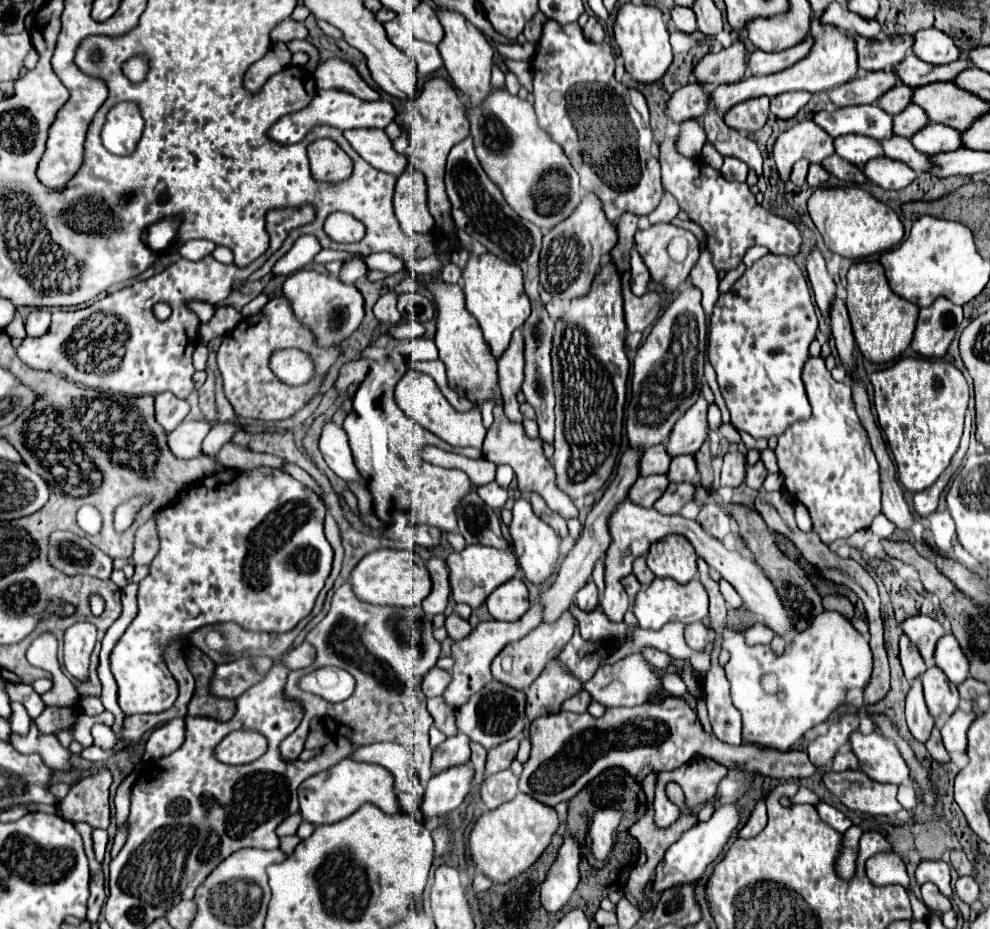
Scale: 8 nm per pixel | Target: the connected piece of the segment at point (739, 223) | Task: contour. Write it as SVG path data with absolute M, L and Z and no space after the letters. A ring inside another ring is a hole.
M666 136L660 142L658 158L662 166L662 186L678 200L680 210L684 210L692 222L704 228L706 248L712 254L712 264L718 272L734 270L742 262L746 250L752 246L764 246L776 256L796 258L800 254L802 234L794 222L780 218L758 204L746 182L724 180L718 170L702 160L688 160L686 156L680 156L676 140L678 136Z

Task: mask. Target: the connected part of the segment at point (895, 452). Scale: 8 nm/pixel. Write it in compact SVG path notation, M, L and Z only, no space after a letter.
M902 358L870 376L878 422L888 438L900 484L910 492L930 488L958 450L968 406L968 384L962 372L942 360Z

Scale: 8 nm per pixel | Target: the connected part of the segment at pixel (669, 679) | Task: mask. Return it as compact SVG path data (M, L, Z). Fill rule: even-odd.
M656 668L656 672L660 672L660 682L664 684L664 690L668 690L674 696L682 696L686 692L686 684L682 682L682 678L678 674L670 674L670 672L662 672Z

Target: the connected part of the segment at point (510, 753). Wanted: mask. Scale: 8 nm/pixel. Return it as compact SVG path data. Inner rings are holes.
M512 738L512 740L508 740L508 742L504 742L504 744L488 750L486 774L494 774L494 772L500 772L500 770L510 768L512 760L516 758L518 744L520 744L520 740L518 740L518 738Z

